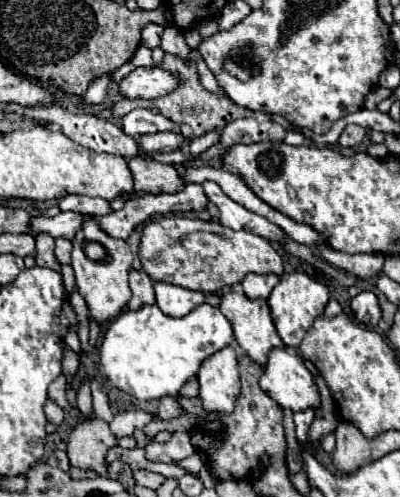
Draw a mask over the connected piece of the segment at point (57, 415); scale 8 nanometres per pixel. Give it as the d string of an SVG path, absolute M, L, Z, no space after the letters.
M48 400L48 402L46 402L44 414L46 414L46 420L48 420L48 422L52 422L54 426L60 426L60 424L62 424L62 420L64 420L64 412L62 412L62 408L60 408L58 404L54 404L52 400Z

